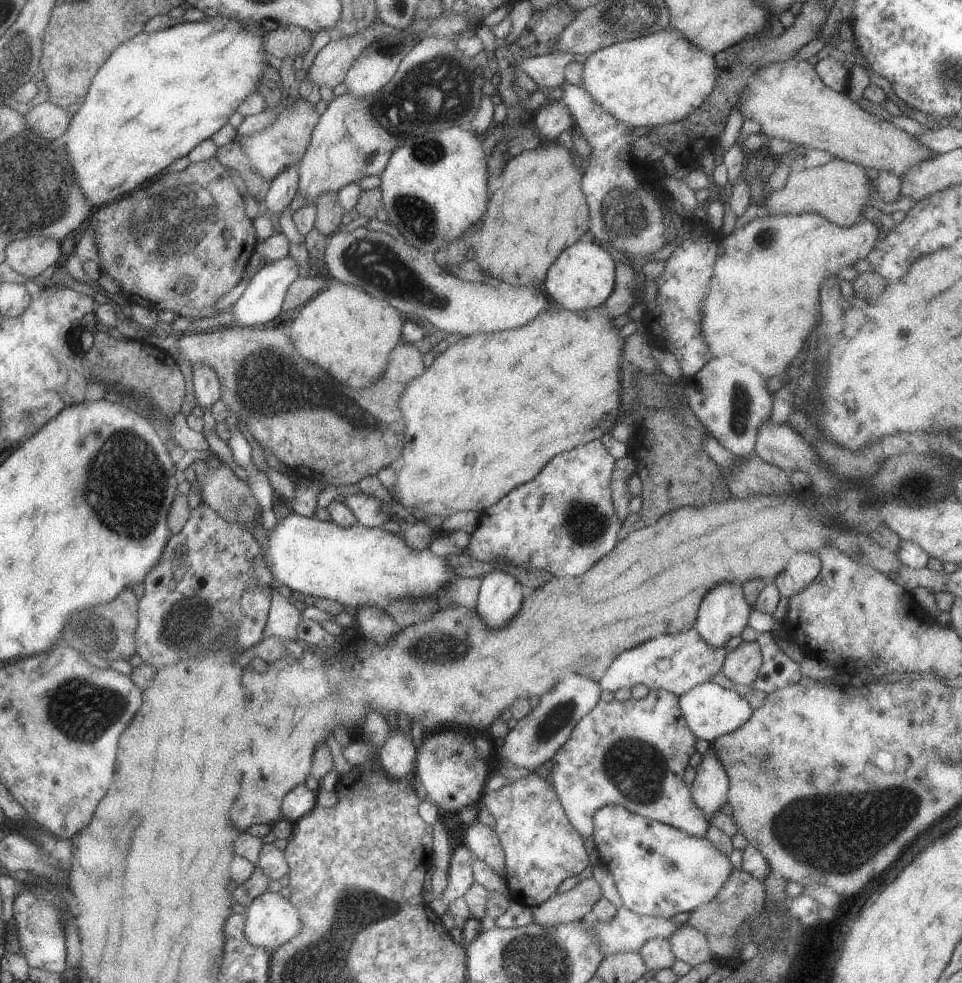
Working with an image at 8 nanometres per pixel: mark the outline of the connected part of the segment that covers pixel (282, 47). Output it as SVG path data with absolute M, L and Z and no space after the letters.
M281 25L275 30L264 32L262 43L268 56L293 59L297 54L304 56L311 46L314 33L297 25Z

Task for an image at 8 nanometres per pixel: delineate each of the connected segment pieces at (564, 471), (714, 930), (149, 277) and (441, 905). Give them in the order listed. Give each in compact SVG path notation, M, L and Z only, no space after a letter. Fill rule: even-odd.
M599 439L577 445L571 450L556 454L528 483L512 488L495 504L479 512L478 523L470 534L466 554L482 563L498 564L506 561L522 569L546 570L551 576L577 576L589 570L615 542L622 522L615 516L610 495L610 478L615 460Z
M733 870L720 891L705 904L700 904L689 912L687 925L705 935L712 955L735 958L738 951L736 930L746 923L751 915L758 913L763 904L763 884L754 876L740 870Z
M211 157L207 160L198 163L189 163L185 169L176 173L170 173L165 170L161 172L159 176L153 179L145 179L145 182L141 184L139 188L133 187L131 192L125 195L121 195L116 200L103 204L97 208L97 212L92 213L91 225L95 226L95 242L96 242L96 257L95 261L99 265L101 273L107 274L113 278L114 282L120 286L122 296L129 302L138 304L145 307L147 310L155 310L159 312L162 310L168 310L174 312L176 315L190 316L193 319L202 319L203 317L212 317L216 315L215 302L221 298L226 292L229 292L233 286L235 286L244 276L244 268L248 264L249 257L254 253L256 247L256 234L252 225L252 220L245 214L243 199L241 194L237 191L237 187L231 181L228 170L215 158ZM223 230L231 230L231 238L224 240L222 236ZM205 264L211 264L215 269L215 272L211 274L195 274L195 276L189 276L191 272L191 266L195 266L195 270L201 270L201 272L209 272L205 270ZM182 275L186 275L190 279L190 287L188 289L178 289L176 282Z
M465 846L455 848L450 854L447 871L447 887L440 897L433 897L428 904L438 915L447 912L448 902L463 897L467 889L475 882L471 875L471 860L474 854Z

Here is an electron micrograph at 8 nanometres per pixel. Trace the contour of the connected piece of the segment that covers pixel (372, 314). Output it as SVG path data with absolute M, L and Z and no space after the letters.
M334 280L303 305L285 330L301 358L319 366L339 384L352 389L366 389L385 372L389 353L401 342L403 321L400 312L385 301L371 298L354 286Z

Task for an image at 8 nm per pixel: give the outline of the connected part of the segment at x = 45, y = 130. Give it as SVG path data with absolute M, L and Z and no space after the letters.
M44 101L35 105L23 115L26 125L45 140L63 136L69 126L72 115L65 107Z

